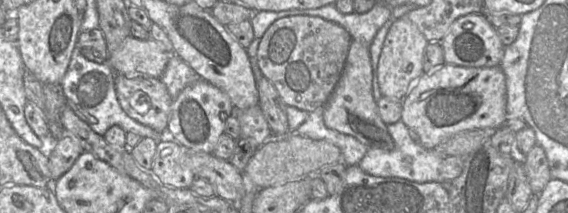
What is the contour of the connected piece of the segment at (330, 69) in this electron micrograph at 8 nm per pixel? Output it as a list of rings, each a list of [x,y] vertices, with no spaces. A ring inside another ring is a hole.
[[[313,16],[284,17],[265,31],[255,61],[286,106],[311,113],[330,98],[344,69],[351,41],[350,34],[337,23]]]

